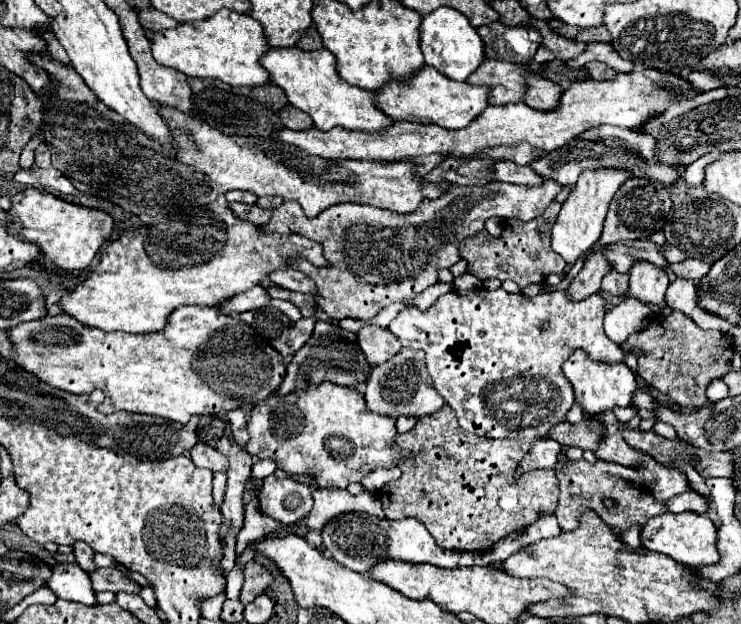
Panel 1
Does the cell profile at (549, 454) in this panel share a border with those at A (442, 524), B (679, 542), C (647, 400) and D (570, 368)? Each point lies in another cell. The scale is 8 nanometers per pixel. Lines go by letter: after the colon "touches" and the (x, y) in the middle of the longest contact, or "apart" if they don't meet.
A: touches (530, 470)
B: apart
C: apart
D: apart

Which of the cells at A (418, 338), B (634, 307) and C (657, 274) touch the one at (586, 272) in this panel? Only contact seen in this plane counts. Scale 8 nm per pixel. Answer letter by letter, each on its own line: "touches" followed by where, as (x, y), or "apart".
A: touches (579, 300)
B: apart
C: apart

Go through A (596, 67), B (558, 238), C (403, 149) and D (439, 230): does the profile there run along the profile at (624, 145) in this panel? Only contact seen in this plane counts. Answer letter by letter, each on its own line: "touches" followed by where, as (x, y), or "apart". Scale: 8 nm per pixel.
A: apart
B: touches (602, 168)
C: touches (590, 128)
D: touches (555, 180)

